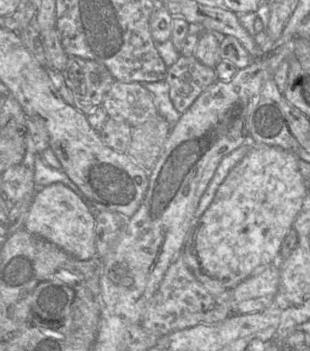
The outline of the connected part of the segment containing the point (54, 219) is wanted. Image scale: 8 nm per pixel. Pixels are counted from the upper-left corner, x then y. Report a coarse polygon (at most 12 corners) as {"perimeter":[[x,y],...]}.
{"perimeter":[[63,183],[37,189],[24,228],[78,260],[95,214]]}

